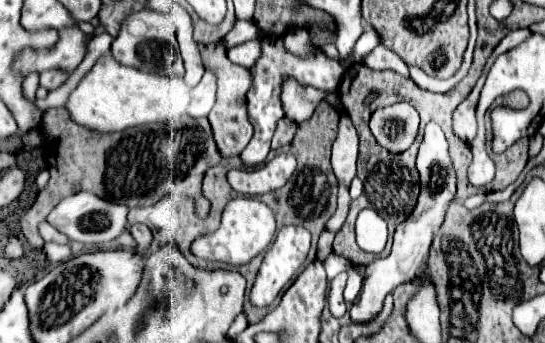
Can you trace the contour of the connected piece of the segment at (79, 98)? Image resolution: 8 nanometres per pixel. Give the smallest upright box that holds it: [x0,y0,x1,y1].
[67,54,191,132]

